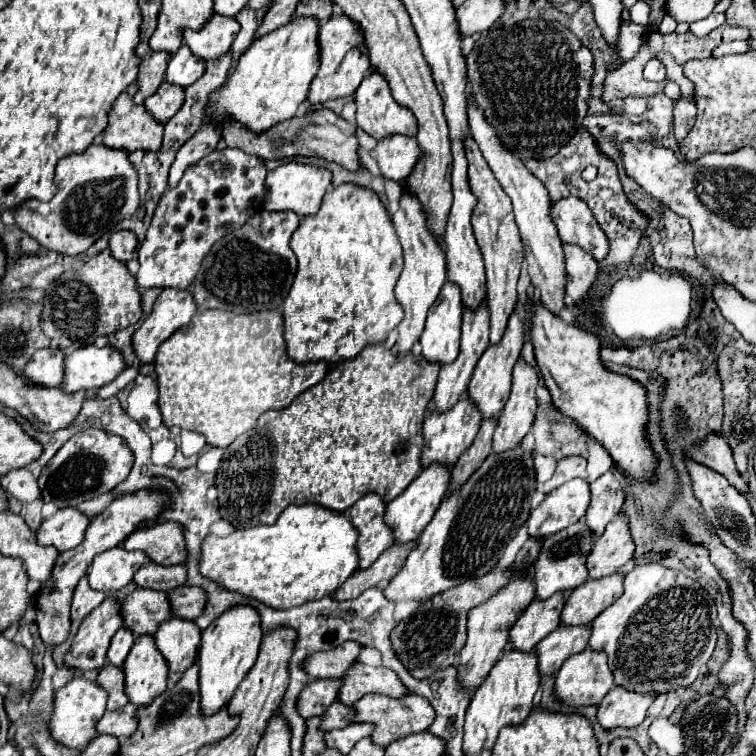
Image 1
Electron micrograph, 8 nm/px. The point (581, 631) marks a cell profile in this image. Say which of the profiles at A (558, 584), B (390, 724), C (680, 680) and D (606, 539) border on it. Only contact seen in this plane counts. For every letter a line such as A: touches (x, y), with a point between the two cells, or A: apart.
A: apart
B: apart
C: touches (589, 635)
D: apart

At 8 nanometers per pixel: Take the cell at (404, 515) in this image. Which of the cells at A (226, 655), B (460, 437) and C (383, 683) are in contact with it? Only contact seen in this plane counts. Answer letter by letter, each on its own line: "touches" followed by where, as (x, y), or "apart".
A: apart
B: touches (437, 462)
C: apart

